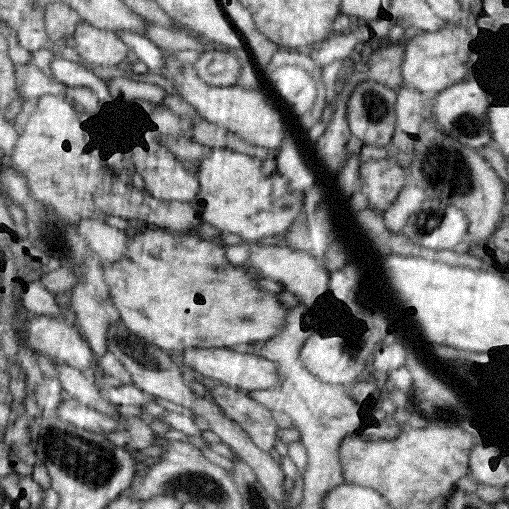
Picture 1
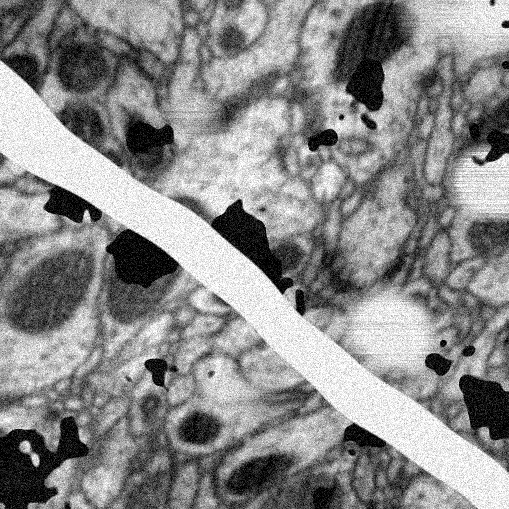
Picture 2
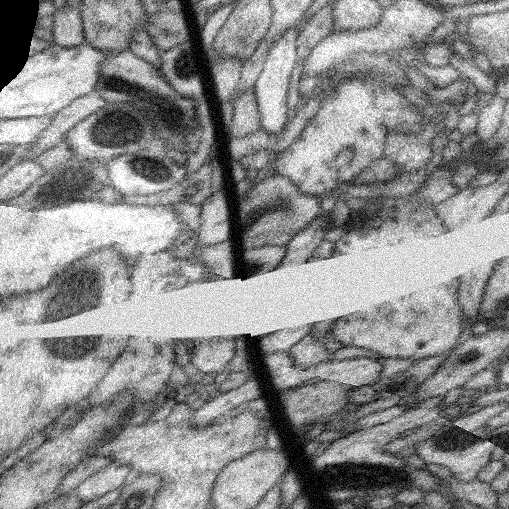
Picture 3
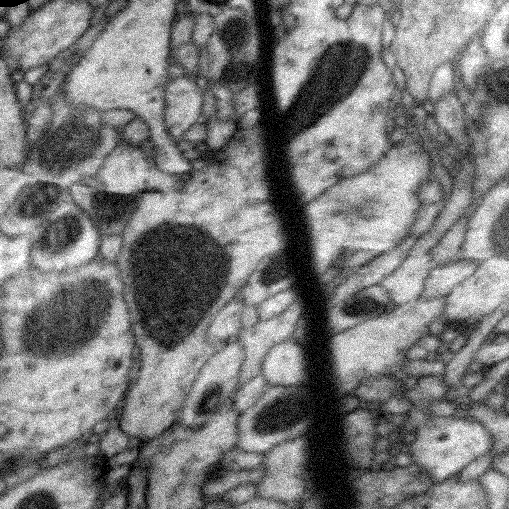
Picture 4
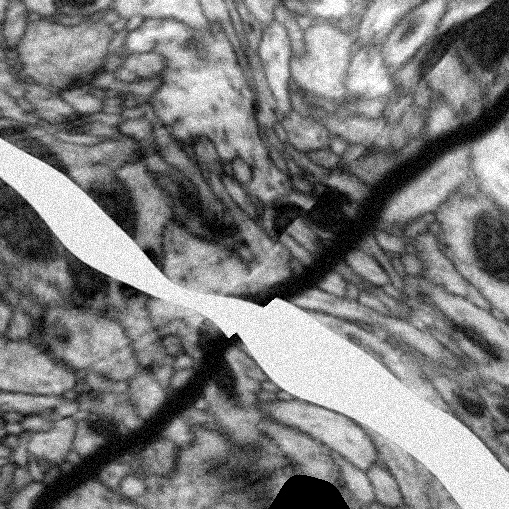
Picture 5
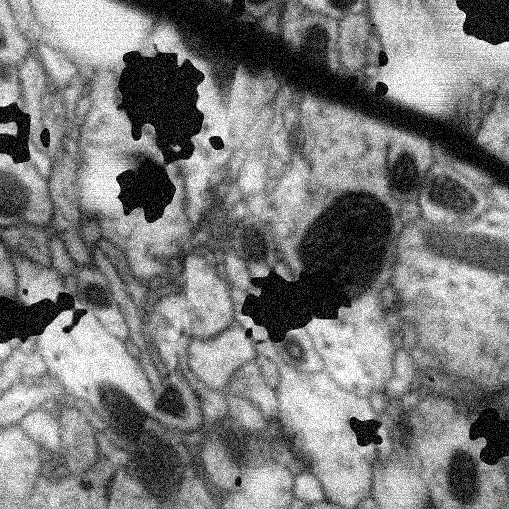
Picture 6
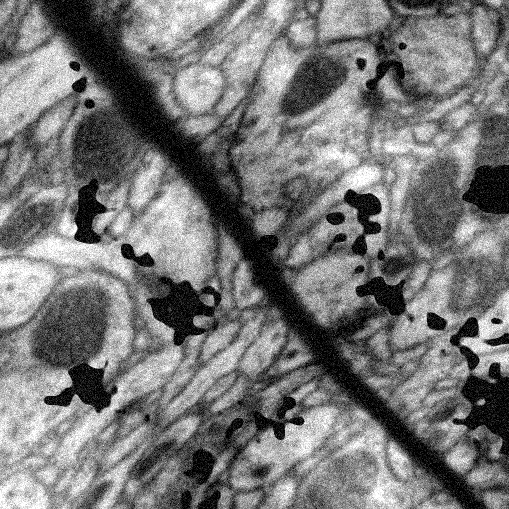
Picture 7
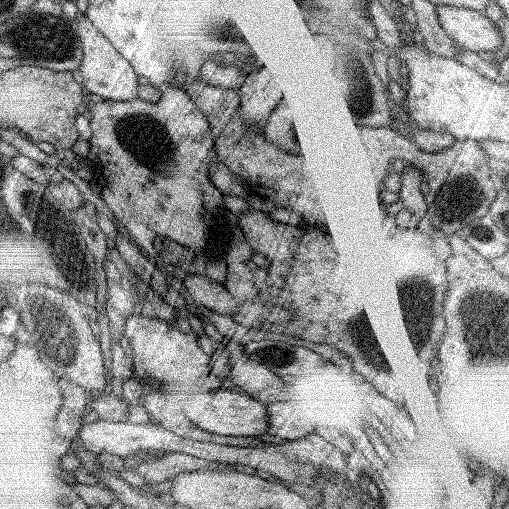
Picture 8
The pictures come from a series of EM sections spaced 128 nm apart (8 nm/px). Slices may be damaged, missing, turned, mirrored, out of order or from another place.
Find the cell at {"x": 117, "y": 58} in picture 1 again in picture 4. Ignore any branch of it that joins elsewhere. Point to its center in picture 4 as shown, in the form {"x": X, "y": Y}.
{"x": 435, "y": 22}

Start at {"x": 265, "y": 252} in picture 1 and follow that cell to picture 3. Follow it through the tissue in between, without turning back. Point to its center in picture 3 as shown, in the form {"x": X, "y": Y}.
{"x": 301, "y": 246}

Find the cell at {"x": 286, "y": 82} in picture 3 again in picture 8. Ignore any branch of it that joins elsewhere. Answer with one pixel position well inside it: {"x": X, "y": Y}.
{"x": 264, "y": 87}

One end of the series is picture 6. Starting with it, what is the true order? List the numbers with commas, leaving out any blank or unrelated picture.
6, 4, 2, 8, 7, 5, 3, 1

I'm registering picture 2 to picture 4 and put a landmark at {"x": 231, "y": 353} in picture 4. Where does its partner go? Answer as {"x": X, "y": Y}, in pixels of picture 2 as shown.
{"x": 171, "y": 353}

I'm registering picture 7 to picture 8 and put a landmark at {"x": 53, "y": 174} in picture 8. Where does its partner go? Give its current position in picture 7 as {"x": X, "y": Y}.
{"x": 424, "y": 131}

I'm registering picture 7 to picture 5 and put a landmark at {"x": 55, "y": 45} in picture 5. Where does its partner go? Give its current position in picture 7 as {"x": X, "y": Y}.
{"x": 437, "y": 39}

